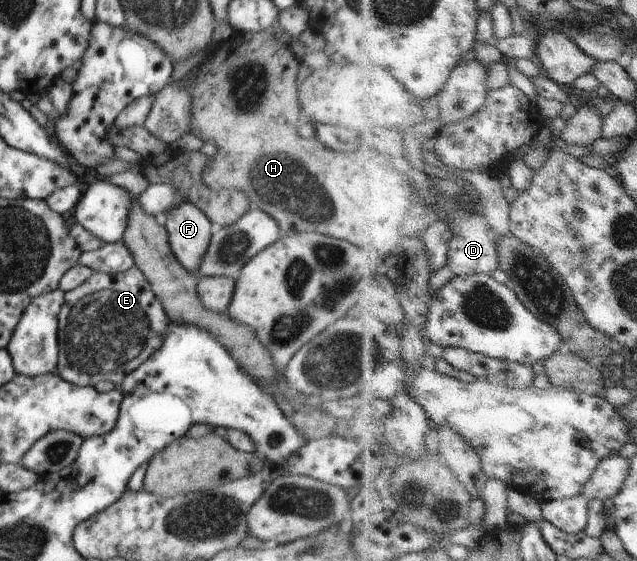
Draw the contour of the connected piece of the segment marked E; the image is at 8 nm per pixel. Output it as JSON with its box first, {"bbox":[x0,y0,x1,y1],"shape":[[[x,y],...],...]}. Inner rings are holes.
{"bbox":[55,264,169,390],"shape":[[[133,264],[133,267],[127,269],[127,271],[119,272],[116,274],[107,274],[107,273],[99,273],[93,272],[93,275],[86,279],[79,287],[72,289],[71,291],[65,292],[64,304],[61,306],[60,313],[58,315],[59,327],[58,327],[58,364],[56,367],[55,373],[68,381],[69,383],[74,383],[78,386],[91,386],[101,385],[101,381],[111,381],[115,384],[119,390],[121,390],[121,386],[123,383],[123,379],[128,373],[131,373],[134,369],[137,369],[139,365],[143,365],[161,345],[163,345],[163,339],[165,339],[165,333],[167,333],[167,327],[169,327],[169,318],[165,313],[161,302],[155,297],[153,293],[151,284],[147,281],[143,272]]]}

